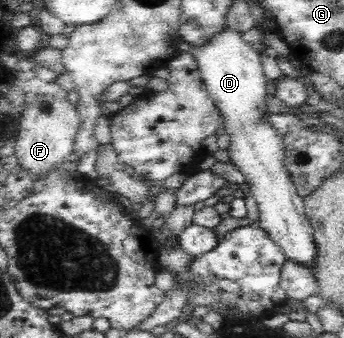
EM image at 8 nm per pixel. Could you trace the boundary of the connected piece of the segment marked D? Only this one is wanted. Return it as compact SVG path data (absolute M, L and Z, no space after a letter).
M225 25L224 30L215 34L204 46L192 46L189 51L196 59L197 67L200 71L201 79L207 92L218 111L225 119L225 129L229 133L229 155L231 161L239 167L239 171L245 176L245 182L249 185L249 191L258 205L259 221L258 228L263 229L269 238L281 248L284 256L289 261L296 261L305 265L307 269L313 271L314 261L314 228L310 226L310 220L305 214L304 198L296 190L292 182L287 167L285 166L285 144L281 136L277 134L277 129L267 122L267 109L265 109L265 95L267 95L267 76L265 76L260 52L251 48L243 39L242 33Z

